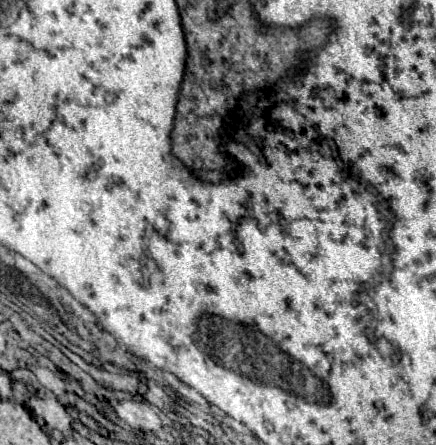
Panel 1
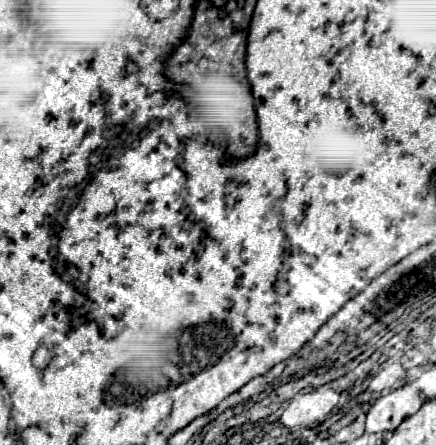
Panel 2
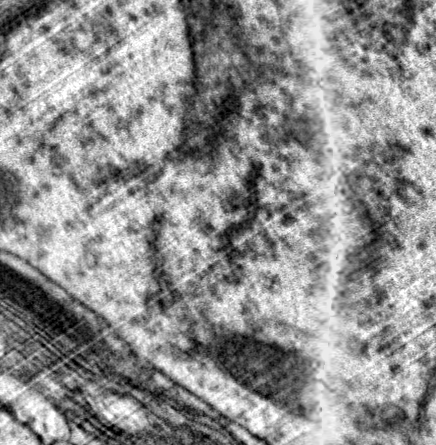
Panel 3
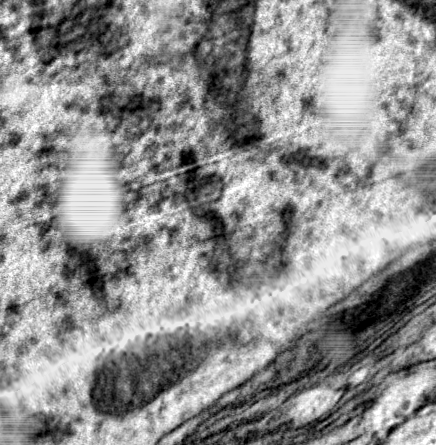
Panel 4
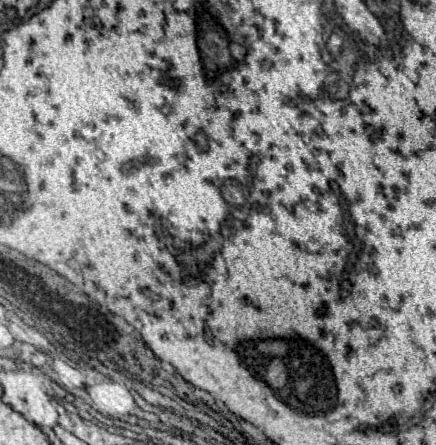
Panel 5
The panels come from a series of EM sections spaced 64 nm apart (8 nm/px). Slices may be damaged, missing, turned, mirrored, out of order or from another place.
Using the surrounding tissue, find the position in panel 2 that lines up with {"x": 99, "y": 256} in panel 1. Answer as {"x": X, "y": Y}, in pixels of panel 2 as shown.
{"x": 336, "y": 256}

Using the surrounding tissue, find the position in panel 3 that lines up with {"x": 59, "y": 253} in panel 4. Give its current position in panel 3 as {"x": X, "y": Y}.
{"x": 382, "y": 247}

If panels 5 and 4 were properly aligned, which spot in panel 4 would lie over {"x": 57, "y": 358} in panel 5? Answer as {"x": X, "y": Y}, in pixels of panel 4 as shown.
{"x": 371, "y": 361}

